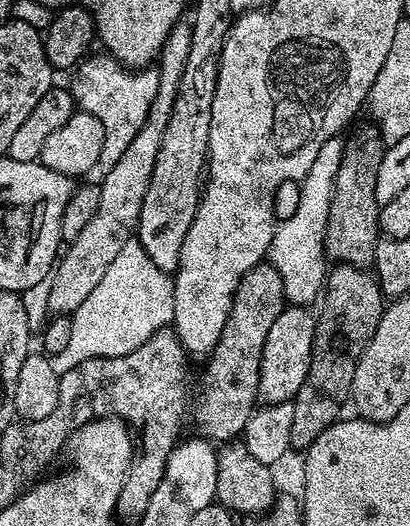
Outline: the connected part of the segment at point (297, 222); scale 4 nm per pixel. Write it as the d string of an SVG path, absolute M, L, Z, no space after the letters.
M335 138L320 146L320 154L316 154L316 162L306 170L300 181L302 189L298 192L298 205L294 213L286 221L279 223L274 229L274 237L268 253L269 263L276 266L280 274L280 282L284 282L284 294L287 301L294 306L310 306L319 299L323 291L328 271L326 255L326 223L330 199L334 193L336 170L340 166L340 158L344 147L343 141Z

